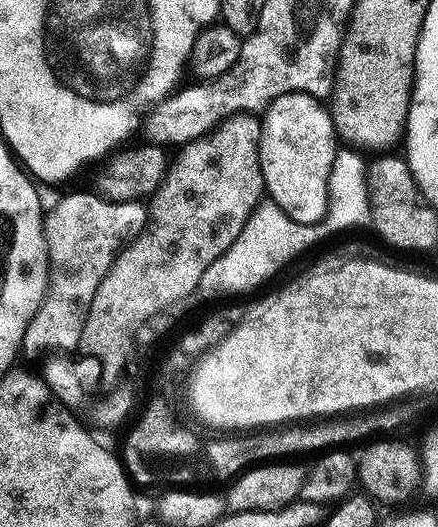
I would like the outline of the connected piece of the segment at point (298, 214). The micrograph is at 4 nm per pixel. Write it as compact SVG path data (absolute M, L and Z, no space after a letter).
M301 91L299 93L287 93L283 97L275 97L275 101L271 101L269 106L265 108L260 116L261 121L261 140L259 141L259 165L263 173L263 181L265 182L265 195L272 202L279 205L279 209L283 209L283 213L287 213L287 217L291 217L291 221L296 223L317 223L322 218L326 208L328 207L328 191L329 191L329 173L331 165L335 161L339 150L339 140L336 131L333 129L333 119L330 117L326 104L322 100L305 95Z

